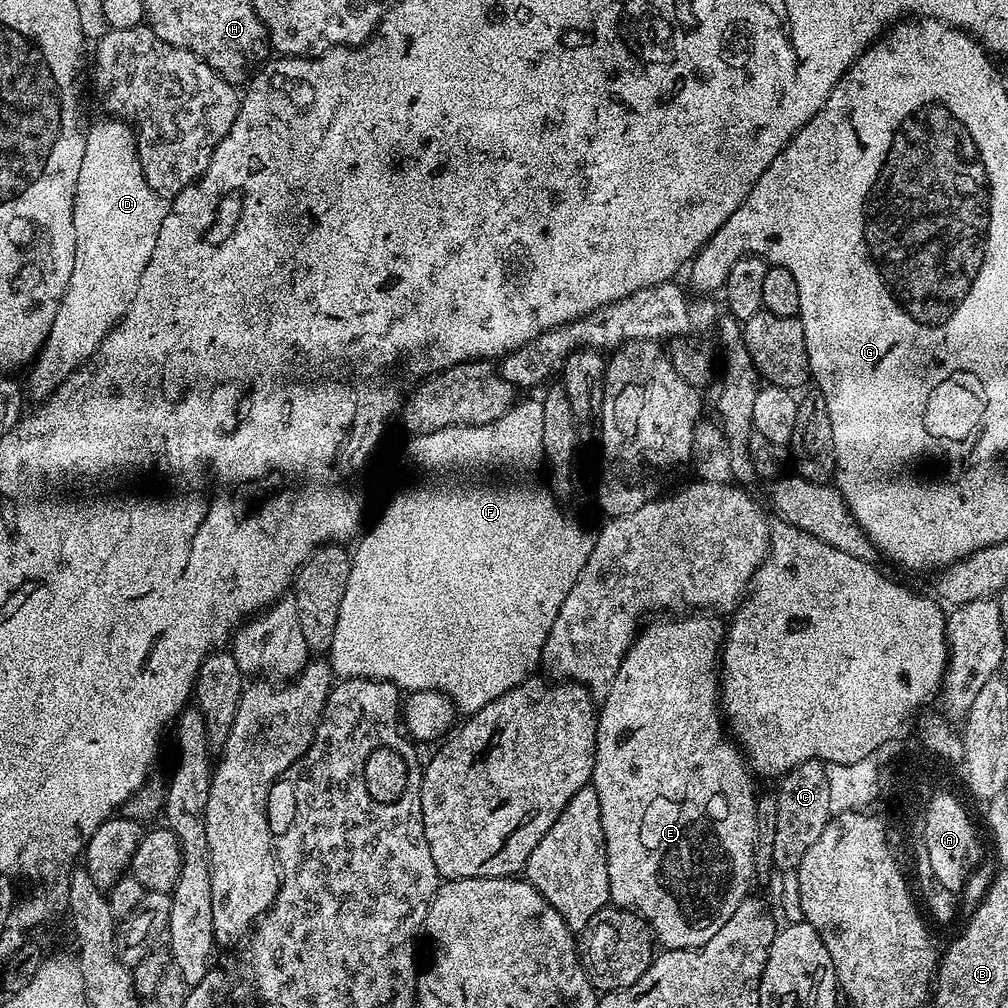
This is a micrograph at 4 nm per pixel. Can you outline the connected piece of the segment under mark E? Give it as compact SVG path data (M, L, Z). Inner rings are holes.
M672 614L669 615L672 616L669 620L656 618L653 619L656 620L653 624L645 623L637 632L636 640L630 646L626 658L622 658L618 674L614 674L614 686L610 686L610 694L606 694L598 708L600 721L590 786L598 794L598 806L602 810L602 834L606 838L606 858L610 874L608 899L615 907L637 912L648 923L651 935L656 935L664 943L665 949L700 948L710 942L710 938L714 938L714 934L718 934L718 930L722 930L722 926L730 922L730 914L738 910L744 897L749 895L751 888L748 887L754 884L758 789L752 785L754 776L750 765L737 741L730 735L722 715L720 654L726 628L722 620L720 624L719 618L712 615L716 614Z

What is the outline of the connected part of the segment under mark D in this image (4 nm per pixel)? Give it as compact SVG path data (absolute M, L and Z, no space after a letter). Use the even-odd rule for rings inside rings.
M103 119L92 129L87 129L84 137L82 170L78 170L74 198L74 270L62 294L58 314L54 314L54 326L50 326L50 334L27 373L26 392L36 402L47 400L62 382L66 382L66 378L70 378L70 374L91 360L100 343L108 337L108 331L124 317L138 290L138 282L142 282L142 270L146 270L146 262L150 262L150 254L154 254L158 230L162 230L162 222L168 213L169 201L154 191L142 174L131 127L122 120Z

